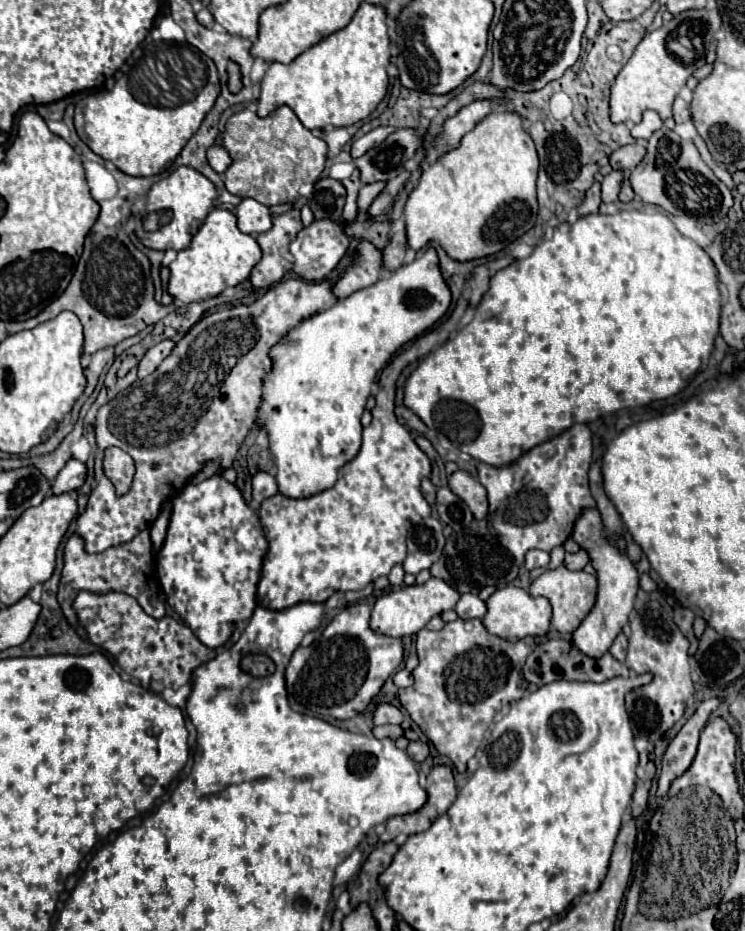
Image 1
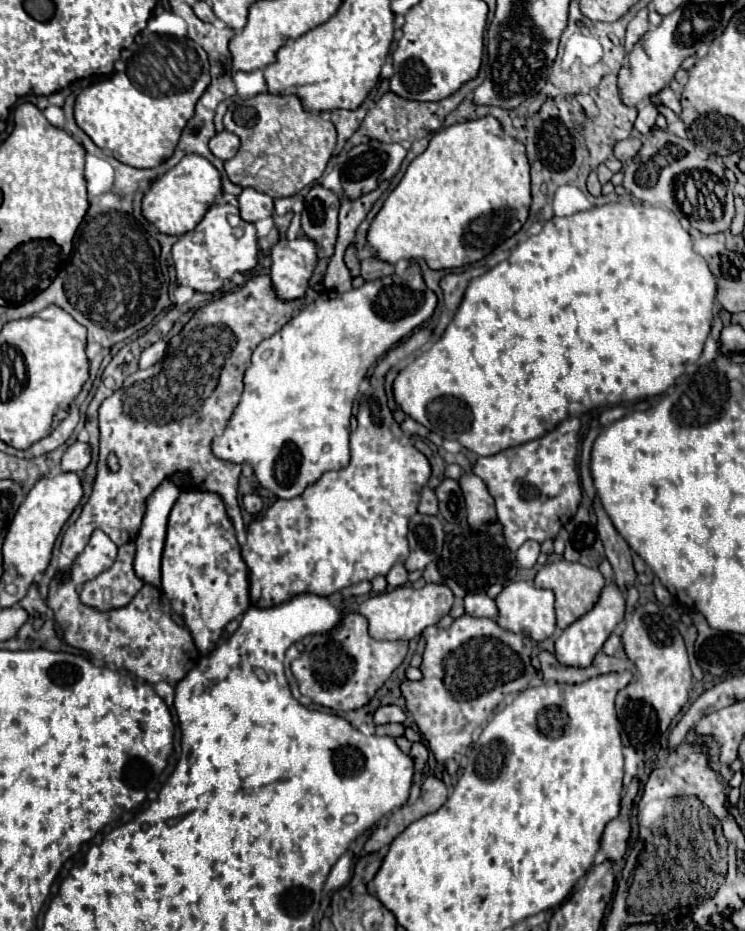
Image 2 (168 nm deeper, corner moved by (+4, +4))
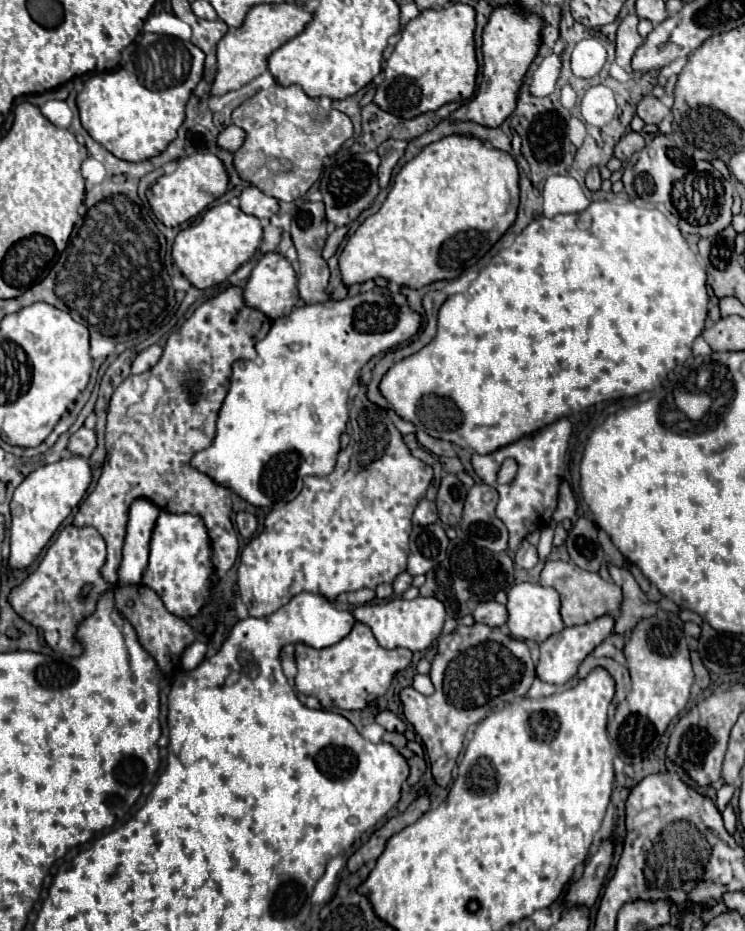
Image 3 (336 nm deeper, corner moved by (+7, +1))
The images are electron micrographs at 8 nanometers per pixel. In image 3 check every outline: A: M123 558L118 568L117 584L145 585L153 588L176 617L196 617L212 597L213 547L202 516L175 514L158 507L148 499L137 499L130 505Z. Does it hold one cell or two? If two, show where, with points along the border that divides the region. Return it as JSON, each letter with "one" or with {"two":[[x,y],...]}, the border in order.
{"A":{"two":[[162,508],[151,532],[148,563],[142,574],[141,584]]}}

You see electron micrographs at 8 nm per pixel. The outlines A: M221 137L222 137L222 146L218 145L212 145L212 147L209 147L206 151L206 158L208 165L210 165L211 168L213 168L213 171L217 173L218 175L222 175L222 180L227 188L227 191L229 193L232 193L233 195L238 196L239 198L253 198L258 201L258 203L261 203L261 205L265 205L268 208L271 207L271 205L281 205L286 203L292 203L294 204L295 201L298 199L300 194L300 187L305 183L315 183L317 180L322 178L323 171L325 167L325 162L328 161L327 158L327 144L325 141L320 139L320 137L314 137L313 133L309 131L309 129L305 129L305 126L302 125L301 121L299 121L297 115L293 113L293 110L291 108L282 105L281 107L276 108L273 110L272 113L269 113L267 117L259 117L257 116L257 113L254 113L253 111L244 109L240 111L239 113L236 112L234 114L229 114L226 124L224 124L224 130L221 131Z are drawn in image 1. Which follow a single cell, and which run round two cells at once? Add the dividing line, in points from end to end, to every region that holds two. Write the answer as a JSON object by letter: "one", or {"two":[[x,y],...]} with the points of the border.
{"A":{"two":[[221,146],[230,156],[230,163],[222,172],[222,176]]}}

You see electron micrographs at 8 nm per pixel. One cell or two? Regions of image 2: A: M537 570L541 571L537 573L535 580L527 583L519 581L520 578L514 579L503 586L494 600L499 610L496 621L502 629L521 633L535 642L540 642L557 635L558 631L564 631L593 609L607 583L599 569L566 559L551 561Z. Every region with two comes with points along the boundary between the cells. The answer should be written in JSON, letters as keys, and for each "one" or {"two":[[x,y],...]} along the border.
{"A":{"two":[[532,581],[539,588],[548,588],[554,595],[555,626],[558,630]]}}

